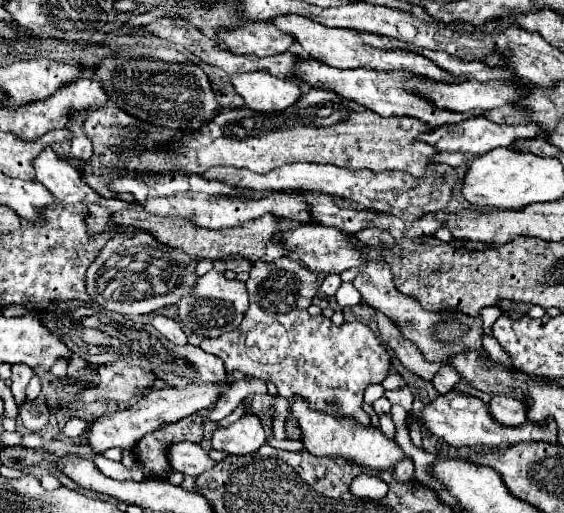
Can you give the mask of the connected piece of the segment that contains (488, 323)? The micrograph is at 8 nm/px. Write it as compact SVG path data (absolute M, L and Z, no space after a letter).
M494 306L483 308L480 311L480 317L483 321L485 334L492 336L492 325L501 314L502 312L500 309Z

